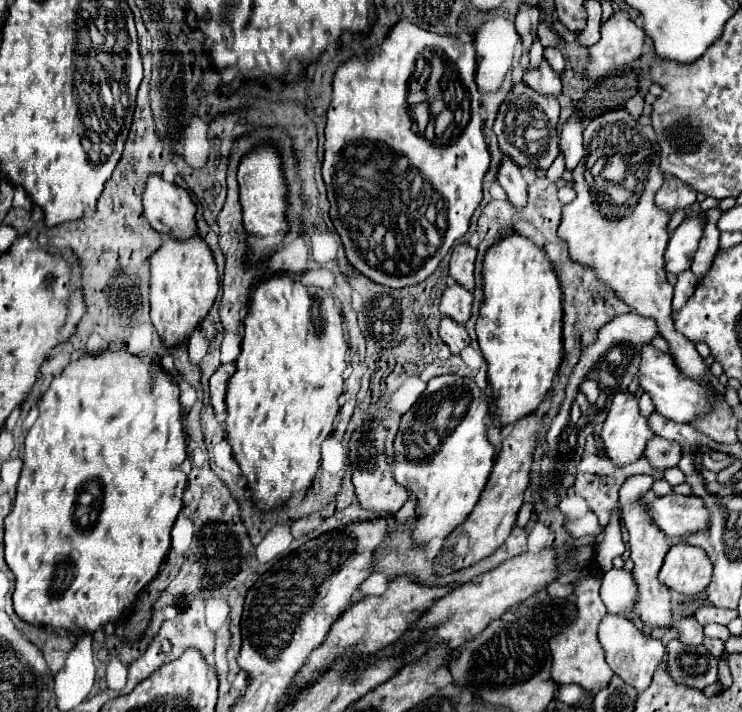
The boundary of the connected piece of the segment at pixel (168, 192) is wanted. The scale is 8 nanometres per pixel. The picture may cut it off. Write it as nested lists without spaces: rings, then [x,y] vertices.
[[[160,173],[148,175],[142,193],[142,205],[152,229],[176,237],[190,237],[196,233],[194,201],[182,187],[164,181]]]

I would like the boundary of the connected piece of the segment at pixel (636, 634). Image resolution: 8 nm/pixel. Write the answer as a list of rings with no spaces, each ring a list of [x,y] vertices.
[[[606,615],[600,623],[598,629],[598,639],[604,647],[606,653],[606,663],[610,665],[610,669],[620,675],[628,685],[632,685],[638,693],[642,693],[644,689],[648,689],[652,675],[656,671],[656,667],[662,663],[664,655],[666,655],[666,647],[660,639],[654,639],[650,635],[644,635],[640,629],[634,627],[632,621],[628,621],[626,617],[620,615]]]

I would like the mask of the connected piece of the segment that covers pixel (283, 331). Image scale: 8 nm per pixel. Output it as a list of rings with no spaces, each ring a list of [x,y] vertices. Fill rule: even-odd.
[[[266,273],[262,275],[256,285],[252,287],[250,293],[250,305],[248,305],[248,317],[244,319],[244,337],[242,337],[242,353],[236,361],[236,373],[228,383],[228,393],[226,393],[226,411],[228,411],[228,419],[226,419],[226,439],[232,445],[234,457],[242,469],[242,475],[248,479],[248,487],[252,489],[252,499],[260,509],[274,509],[278,505],[282,505],[284,501],[290,499],[290,495],[298,489],[308,489],[318,473],[320,467],[320,445],[322,441],[334,431],[334,419],[338,415],[338,397],[342,395],[342,385],[344,385],[344,369],[348,367],[346,363],[346,353],[350,357],[350,347],[344,339],[344,327],[340,321],[340,309],[336,307],[334,297],[328,295],[316,295],[314,289],[308,289],[302,283],[302,273]],[[312,307],[318,307],[318,319],[322,321],[322,327],[314,325],[314,317],[312,317]]]

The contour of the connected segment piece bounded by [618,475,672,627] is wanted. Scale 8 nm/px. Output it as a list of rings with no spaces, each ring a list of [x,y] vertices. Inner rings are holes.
[[[632,475],[624,481],[622,489],[620,489],[620,515],[624,521],[624,527],[628,531],[628,543],[630,543],[630,551],[632,551],[632,561],[634,561],[634,579],[638,583],[638,603],[636,603],[636,613],[640,615],[640,619],[644,623],[648,623],[650,627],[672,627],[672,603],[670,603],[670,593],[668,587],[660,585],[658,581],[658,571],[664,563],[664,557],[670,549],[670,539],[660,533],[660,529],[656,529],[656,525],[652,525],[652,521],[648,521],[648,511],[646,511],[646,503],[644,503],[644,495],[652,489],[654,485],[654,477],[652,475]]]

